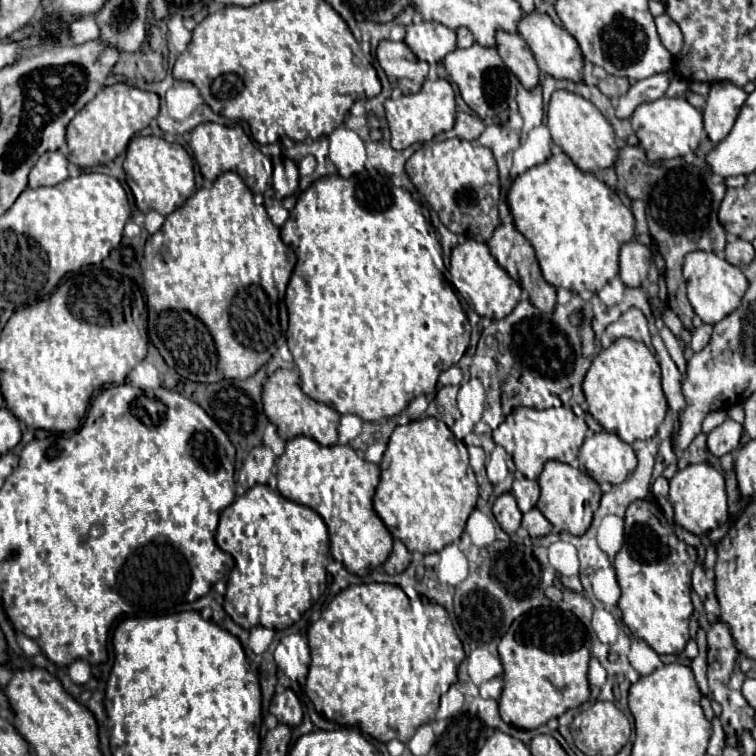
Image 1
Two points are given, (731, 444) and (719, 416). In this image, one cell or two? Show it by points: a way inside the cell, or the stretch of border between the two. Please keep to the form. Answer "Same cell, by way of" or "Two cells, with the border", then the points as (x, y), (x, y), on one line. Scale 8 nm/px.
Two cells, with the border (706, 436), (713, 429), (715, 429), (715, 427), (721, 425), (721, 423), (723, 423), (723, 421), (725, 421), (725, 419), (727, 419), (728, 416)

